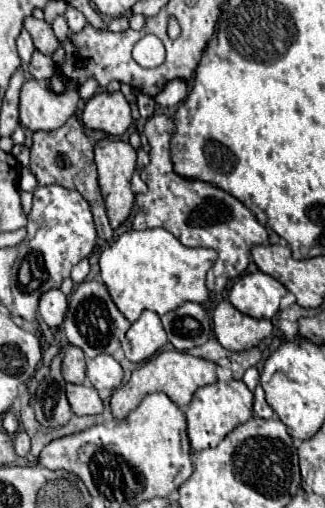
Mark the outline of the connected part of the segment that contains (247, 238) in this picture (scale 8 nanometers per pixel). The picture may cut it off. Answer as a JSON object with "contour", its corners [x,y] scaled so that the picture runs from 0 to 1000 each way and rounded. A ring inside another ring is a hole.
{"contour":[[[471,224],[452,232],[440,260],[458,276],[465,319],[428,339],[434,354],[458,366],[452,382],[422,382],[422,421],[409,429],[415,453],[452,453],[495,445],[520,453],[563,484],[625,484],[668,496],[668,516],[637,535],[643,575],[680,575],[711,551],[735,547],[772,508],[772,488],[785,480],[822,480],[822,453],[791,437],[791,429],[711,382],[692,374],[612,358],[575,354],[532,339],[520,307],[520,276],[532,264],[532,236],[508,224]]]}

